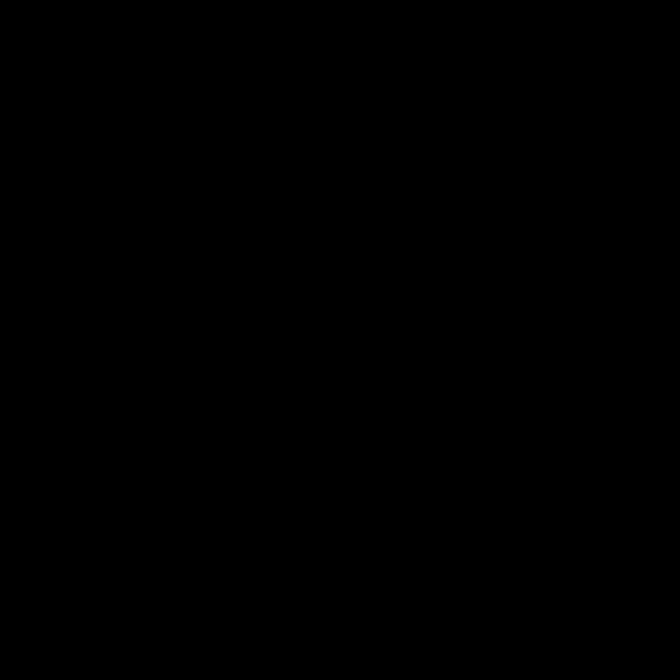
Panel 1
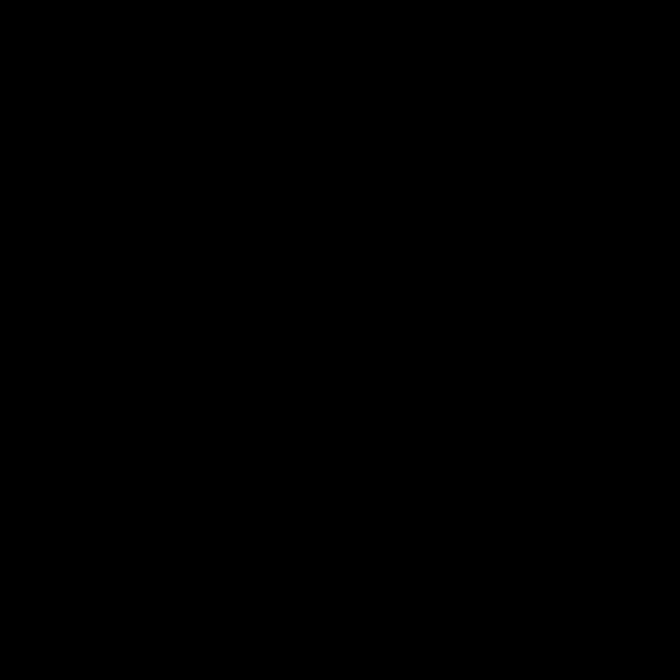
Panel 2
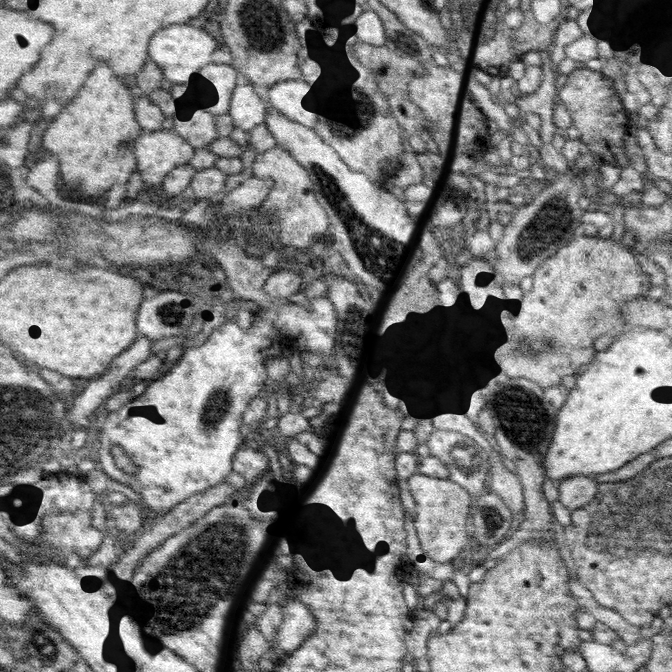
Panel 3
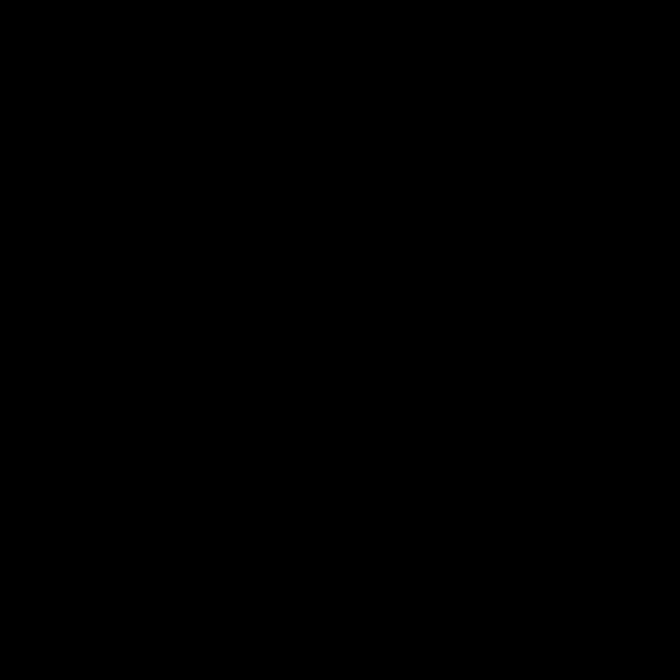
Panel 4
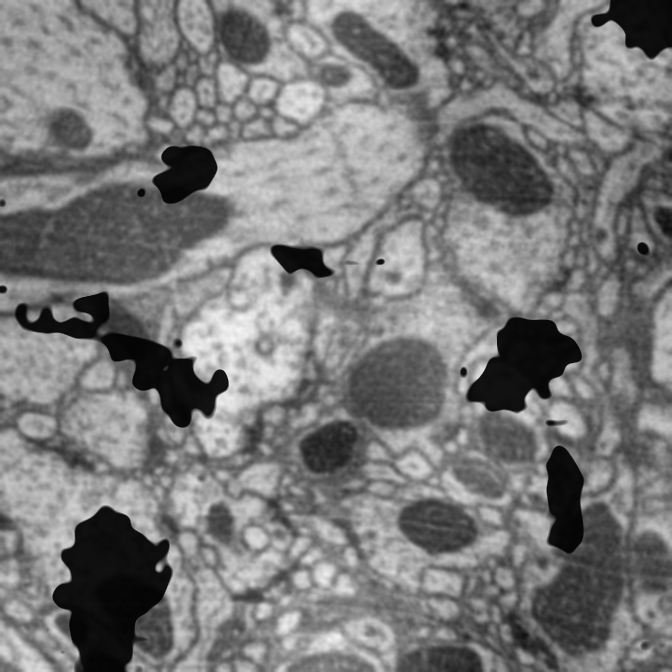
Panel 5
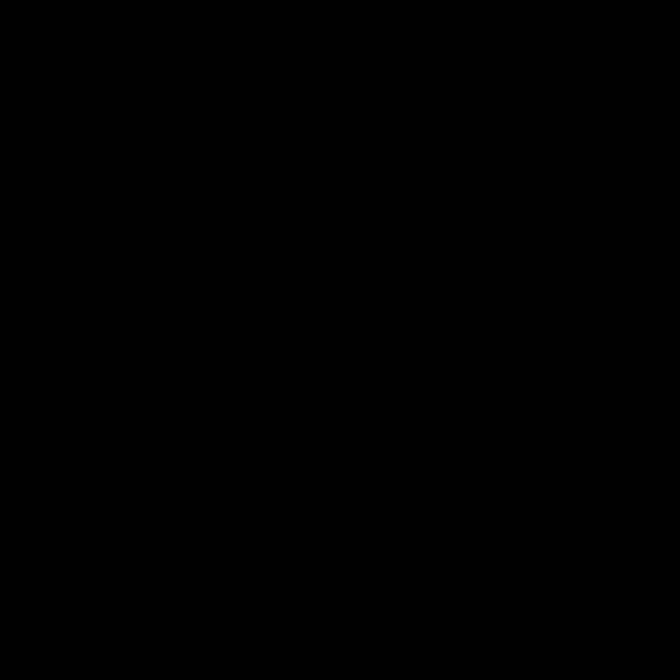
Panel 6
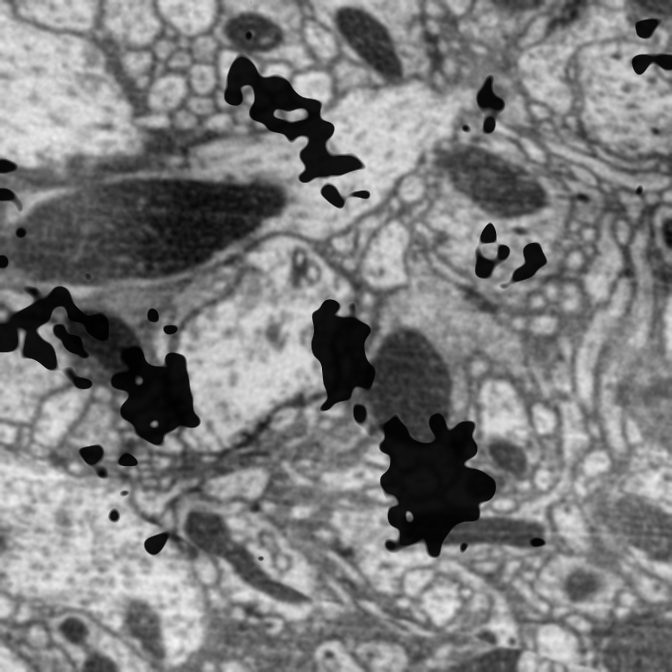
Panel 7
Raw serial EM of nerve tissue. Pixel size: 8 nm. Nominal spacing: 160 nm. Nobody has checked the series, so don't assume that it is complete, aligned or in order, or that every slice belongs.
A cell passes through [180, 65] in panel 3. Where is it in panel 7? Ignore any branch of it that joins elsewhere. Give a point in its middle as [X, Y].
[187, 4]

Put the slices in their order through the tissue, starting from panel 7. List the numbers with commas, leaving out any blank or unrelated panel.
7, 5, 3

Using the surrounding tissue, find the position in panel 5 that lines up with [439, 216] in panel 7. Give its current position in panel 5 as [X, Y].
[463, 222]

